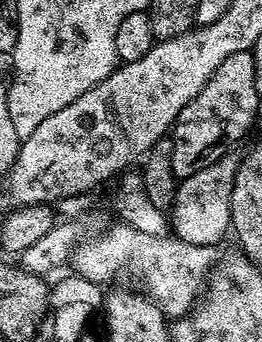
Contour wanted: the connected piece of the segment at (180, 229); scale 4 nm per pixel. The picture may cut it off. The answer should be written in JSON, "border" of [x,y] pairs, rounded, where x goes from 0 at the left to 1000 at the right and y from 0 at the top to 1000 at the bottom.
{"border":[[[893,453],[851,459],[840,471],[775,485],[729,518],[695,520],[679,532],[683,556],[668,564],[668,614],[649,614],[645,658],[660,673],[664,690],[687,693],[706,711],[740,716],[832,719],[832,705],[851,690],[870,690],[882,670],[882,573],[897,547],[897,515],[912,503],[916,462]]]}

